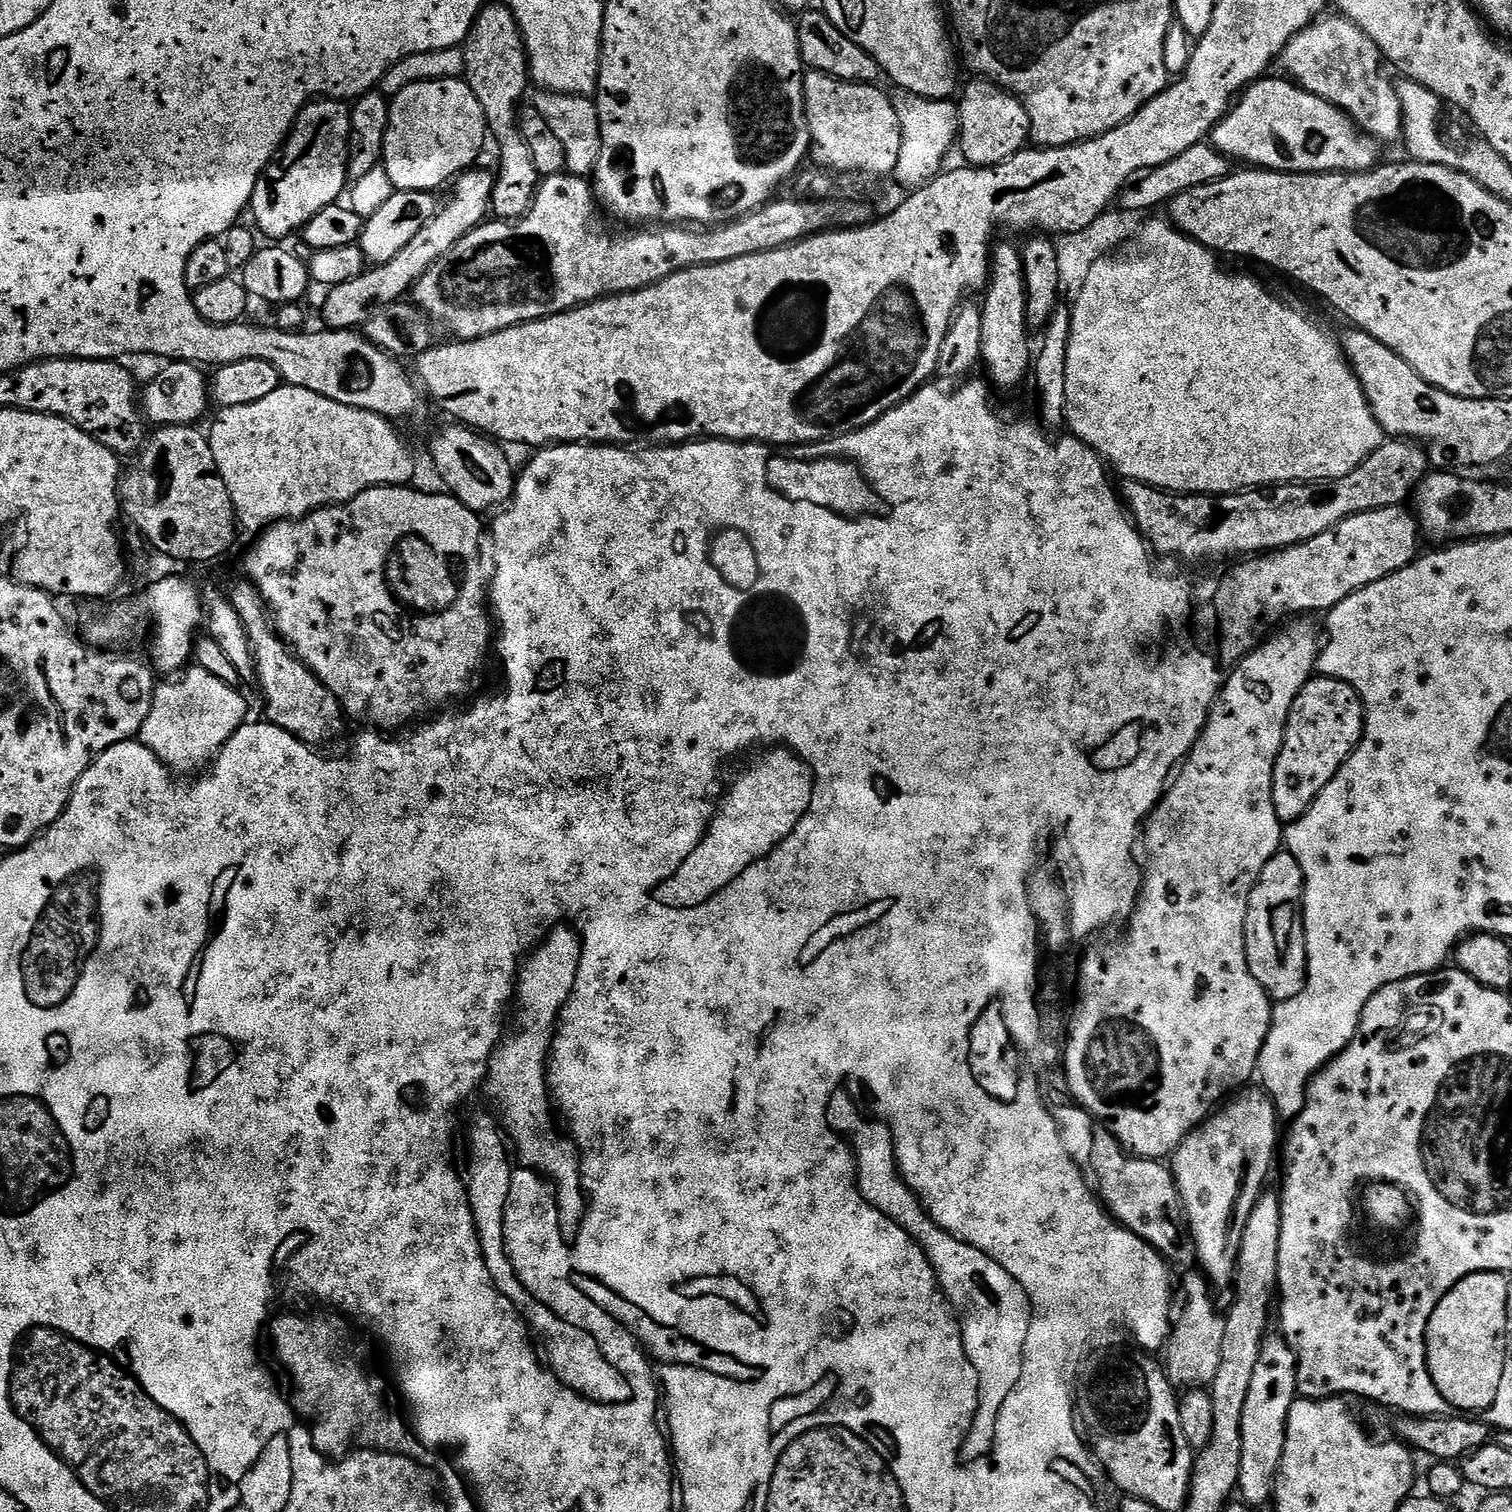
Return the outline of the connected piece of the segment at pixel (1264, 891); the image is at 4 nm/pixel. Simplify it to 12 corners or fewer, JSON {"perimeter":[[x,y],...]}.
{"perimeter":[[1262,866],[1246,910],[1246,962],[1273,1001],[1308,977],[1304,875]]}

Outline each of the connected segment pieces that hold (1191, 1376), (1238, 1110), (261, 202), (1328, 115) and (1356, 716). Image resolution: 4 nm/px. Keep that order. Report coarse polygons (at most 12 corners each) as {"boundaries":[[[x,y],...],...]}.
{"boundaries":[[[1203,1275],[1184,1280],[1184,1317],[1167,1345],[1173,1385],[1208,1386],[1225,1317]],[[1267,1092],[1233,1095],[1170,1160],[1199,1267],[1233,1283],[1278,1156]],[[317,98],[254,186],[284,242],[349,187],[345,101]],[[1287,78],[1248,85],[1212,131],[1270,172],[1371,172],[1381,145]],[[1344,680],[1302,686],[1274,762],[1281,825],[1302,818],[1364,733]]]}

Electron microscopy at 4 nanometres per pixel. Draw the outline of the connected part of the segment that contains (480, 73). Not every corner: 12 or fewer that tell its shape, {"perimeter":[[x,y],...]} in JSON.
{"perimeter":[[490,2],[464,41],[463,79],[500,151],[491,215],[520,220],[542,177],[519,130],[524,36]]}

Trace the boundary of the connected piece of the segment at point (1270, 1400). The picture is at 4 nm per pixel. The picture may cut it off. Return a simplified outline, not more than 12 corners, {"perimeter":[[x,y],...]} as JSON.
{"perimeter":[[1269,1334],[1242,1410],[1238,1492],[1273,1499],[1296,1355]]}

